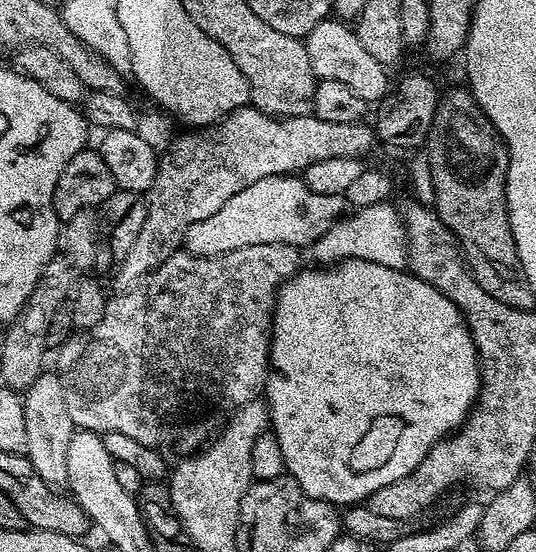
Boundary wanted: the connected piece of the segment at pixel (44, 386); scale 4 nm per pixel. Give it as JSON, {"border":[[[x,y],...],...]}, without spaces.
{"border":[[[42,372],[23,391],[23,420],[27,420],[27,448],[25,454],[31,460],[35,472],[50,484],[68,483],[67,444],[75,433],[75,427],[63,400],[60,378],[55,372]]]}

